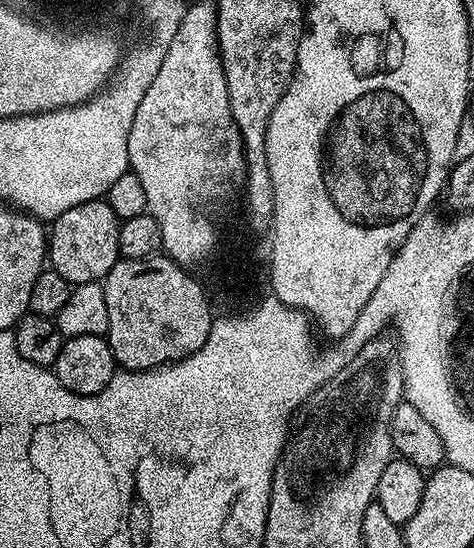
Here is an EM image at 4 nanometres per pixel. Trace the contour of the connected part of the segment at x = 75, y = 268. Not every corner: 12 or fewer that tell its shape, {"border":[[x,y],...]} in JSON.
{"border":[[108,200],[47,229],[47,261],[71,286],[104,282],[121,257]]}

